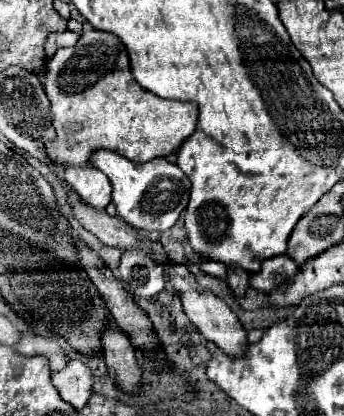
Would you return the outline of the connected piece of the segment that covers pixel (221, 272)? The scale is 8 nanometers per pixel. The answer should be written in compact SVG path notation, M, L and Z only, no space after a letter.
M202 261L200 269L206 271L208 275L212 275L212 277L218 277L218 279L226 281L226 271L228 271L228 267L226 267L224 263L218 263L218 261Z

